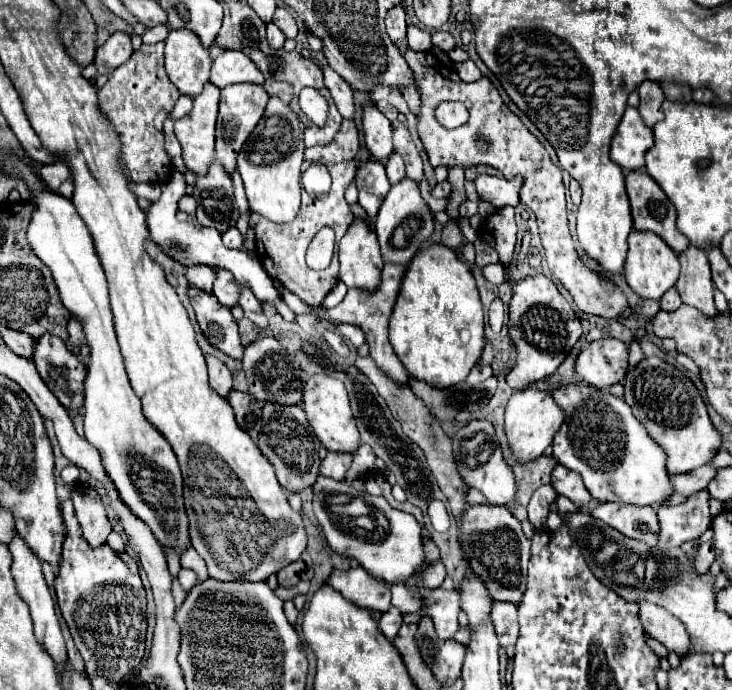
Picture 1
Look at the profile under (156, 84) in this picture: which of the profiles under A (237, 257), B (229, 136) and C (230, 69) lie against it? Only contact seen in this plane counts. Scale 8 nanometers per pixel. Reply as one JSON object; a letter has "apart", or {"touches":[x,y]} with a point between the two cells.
{"A":{"touches":[168,178]},"B":"apart","C":"apart"}

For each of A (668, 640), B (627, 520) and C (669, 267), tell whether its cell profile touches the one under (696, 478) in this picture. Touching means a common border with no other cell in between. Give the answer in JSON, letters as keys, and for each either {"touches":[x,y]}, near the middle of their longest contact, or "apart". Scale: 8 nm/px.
{"A":"apart","B":"apart","C":"apart"}

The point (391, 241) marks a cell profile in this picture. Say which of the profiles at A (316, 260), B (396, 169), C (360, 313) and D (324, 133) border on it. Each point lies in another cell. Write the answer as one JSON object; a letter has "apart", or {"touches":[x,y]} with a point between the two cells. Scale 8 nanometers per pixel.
{"A":"apart","B":{"touches":[399,181]},"C":{"touches":[395,264]},"D":"apart"}

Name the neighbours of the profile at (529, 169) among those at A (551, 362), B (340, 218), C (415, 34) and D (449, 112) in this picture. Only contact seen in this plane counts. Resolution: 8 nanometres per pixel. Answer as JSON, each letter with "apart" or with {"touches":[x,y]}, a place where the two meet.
{"A":{"touches":[559,285]},"B":"apart","C":{"touches":[418,51]},"D":{"touches":[450,101]}}

